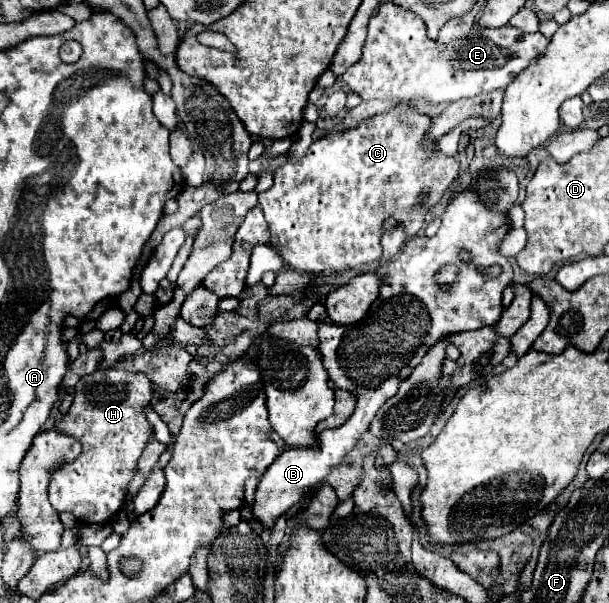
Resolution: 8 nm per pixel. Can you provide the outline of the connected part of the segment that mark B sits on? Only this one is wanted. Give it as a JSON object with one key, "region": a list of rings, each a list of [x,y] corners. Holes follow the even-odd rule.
{"region":[[[464,190],[442,214],[442,226],[434,238],[424,234],[410,238],[396,258],[378,268],[378,274],[382,274],[386,280],[382,282],[380,296],[370,306],[366,318],[352,326],[338,326],[330,320],[318,324],[324,368],[328,370],[328,376],[334,380],[336,388],[356,394],[358,404],[346,424],[318,434],[318,446],[286,448],[262,474],[256,486],[252,514],[264,530],[270,530],[278,516],[296,506],[310,488],[326,480],[328,472],[344,460],[344,456],[354,448],[356,440],[368,430],[380,406],[398,392],[400,382],[406,380],[422,362],[430,346],[446,336],[494,326],[500,320],[504,310],[502,292],[508,284],[512,284],[512,266],[498,254],[498,244],[508,230],[508,214],[490,212],[478,200],[476,192]],[[460,250],[472,252],[474,260],[470,264],[460,262]],[[446,264],[454,264],[458,272],[452,284],[442,286],[434,276]],[[494,264],[502,266],[502,272],[496,278],[482,274],[482,268],[490,268]]]}

